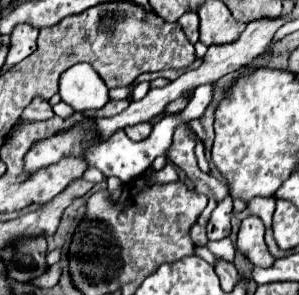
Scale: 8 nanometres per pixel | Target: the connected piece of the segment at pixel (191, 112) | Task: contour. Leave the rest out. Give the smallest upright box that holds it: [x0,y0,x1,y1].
[23,84,211,182]

